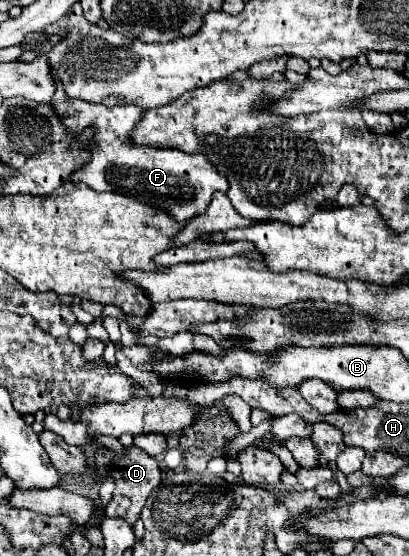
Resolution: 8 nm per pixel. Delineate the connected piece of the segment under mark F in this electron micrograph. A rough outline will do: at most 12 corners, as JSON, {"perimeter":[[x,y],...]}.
{"perimeter":[[52,107],[72,133],[96,129],[70,177],[96,193],[158,205],[178,221],[206,211],[226,179],[202,157],[136,145],[146,109]]}

